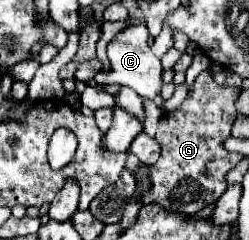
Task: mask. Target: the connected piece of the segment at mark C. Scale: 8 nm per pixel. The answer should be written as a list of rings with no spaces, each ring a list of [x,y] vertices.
[[[144,23],[128,25],[124,31],[120,31],[108,43],[108,61],[110,61],[110,69],[100,71],[96,75],[96,83],[100,83],[100,85],[118,83],[118,85],[134,89],[140,97],[150,99],[150,101],[154,101],[156,95],[160,95],[160,91],[162,91],[162,63],[148,47],[148,27]]]

